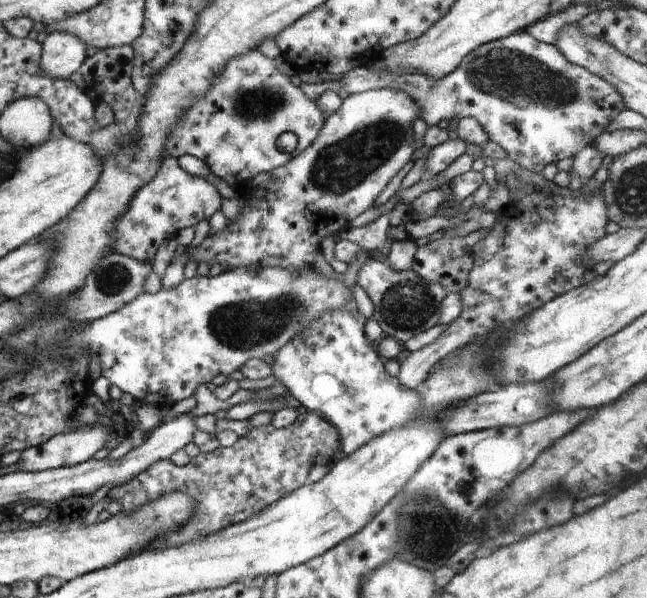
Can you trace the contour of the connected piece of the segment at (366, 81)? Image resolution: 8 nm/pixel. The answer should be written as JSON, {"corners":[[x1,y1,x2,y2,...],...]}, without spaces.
{"corners":[[525,30,475,48,463,57,456,70,438,80,416,73,393,77,390,72,374,72,369,67,353,68,344,77,337,79,339,90,343,89,348,94,381,88,406,90,418,108,418,118,429,127,454,118,475,118,488,134,489,140,504,148,510,160,536,174,541,173,547,164,576,156,586,146,593,145,600,132,625,110,622,97,610,82,572,64,556,46,536,40]]}

